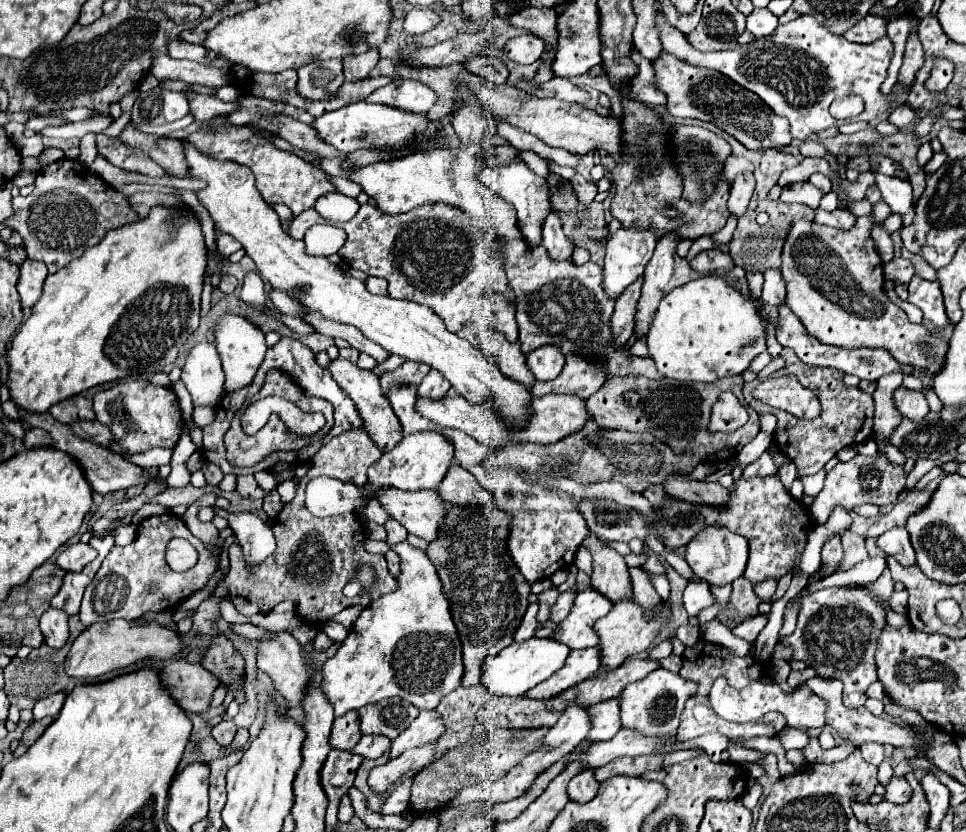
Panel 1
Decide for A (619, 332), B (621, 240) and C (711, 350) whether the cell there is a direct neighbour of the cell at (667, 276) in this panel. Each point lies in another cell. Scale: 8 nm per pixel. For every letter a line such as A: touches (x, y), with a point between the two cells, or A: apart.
A: touches (636, 303)
B: touches (651, 258)
C: touches (667, 295)

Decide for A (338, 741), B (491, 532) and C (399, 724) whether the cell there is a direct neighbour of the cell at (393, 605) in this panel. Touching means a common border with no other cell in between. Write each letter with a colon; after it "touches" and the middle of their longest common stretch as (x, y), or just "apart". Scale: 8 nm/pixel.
A: touches (346, 712)
B: touches (451, 615)
C: touches (391, 697)

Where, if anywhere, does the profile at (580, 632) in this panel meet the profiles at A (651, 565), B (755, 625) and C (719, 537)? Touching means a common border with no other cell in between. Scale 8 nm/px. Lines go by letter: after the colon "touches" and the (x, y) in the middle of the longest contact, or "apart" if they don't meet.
A: apart
B: apart
C: apart

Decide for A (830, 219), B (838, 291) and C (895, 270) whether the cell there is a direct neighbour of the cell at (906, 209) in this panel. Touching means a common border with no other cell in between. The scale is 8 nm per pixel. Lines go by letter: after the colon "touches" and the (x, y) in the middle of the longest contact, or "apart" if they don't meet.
A: apart
B: touches (888, 205)
C: apart

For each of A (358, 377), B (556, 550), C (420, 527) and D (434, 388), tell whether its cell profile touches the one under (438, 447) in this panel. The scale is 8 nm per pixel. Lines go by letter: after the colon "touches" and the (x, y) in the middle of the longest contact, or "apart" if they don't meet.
A: touches (395, 445)
B: touches (440, 435)
C: touches (405, 491)
D: apart

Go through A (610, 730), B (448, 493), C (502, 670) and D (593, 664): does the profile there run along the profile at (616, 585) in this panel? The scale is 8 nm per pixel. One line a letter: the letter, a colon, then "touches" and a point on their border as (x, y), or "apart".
A: apart
B: apart
C: apart
D: apart

